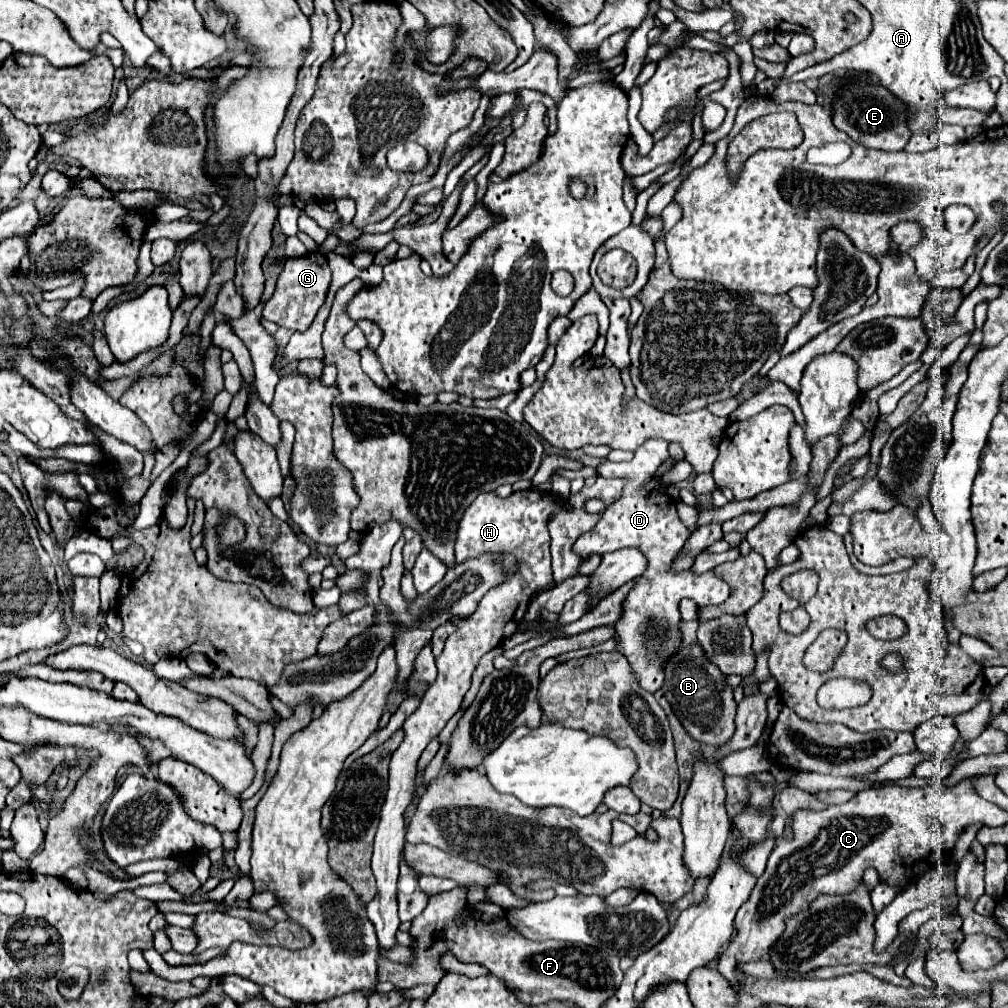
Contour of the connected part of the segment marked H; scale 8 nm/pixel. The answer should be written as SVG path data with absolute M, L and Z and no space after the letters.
M526 489L526 491L514 491L508 497L498 497L496 493L480 493L480 497L474 499L474 503L466 509L464 517L458 525L458 539L456 539L456 563L464 563L466 559L480 557L480 555L512 555L516 557L516 571L496 587L492 587L482 601L478 603L478 609L466 617L452 617L452 623L456 625L456 631L446 639L442 655L436 659L438 667L438 679L424 695L420 707L404 721L404 741L400 747L392 753L390 759L390 787L386 793L386 803L380 813L380 825L374 841L374 855L372 855L372 871L376 877L378 893L368 903L368 919L376 925L378 943L384 951L396 947L396 933L400 927L398 917L398 897L396 897L396 879L398 879L398 865L400 865L400 849L404 847L404 811L410 805L412 793L414 793L414 775L416 775L416 763L422 755L424 747L430 743L432 737L436 737L448 719L460 709L462 699L466 691L470 689L470 677L476 669L476 663L482 655L492 651L494 647L502 645L508 637L512 637L522 617L528 609L530 599L538 591L552 589L552 557L550 557L550 533L548 533L548 521L554 513L566 511L566 503L552 495L544 493L540 489Z

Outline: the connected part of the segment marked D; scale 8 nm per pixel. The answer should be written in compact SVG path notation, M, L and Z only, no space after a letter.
M652 439L646 441L636 453L634 459L628 463L612 463L604 461L596 467L600 475L606 477L628 477L628 485L624 487L624 493L618 501L606 507L602 519L596 523L596 527L584 535L580 535L574 543L574 551L580 557L588 557L594 553L606 553L616 551L622 547L640 547L650 557L650 565L646 573L638 579L636 587L628 593L628 601L624 601L624 613L622 619L616 623L616 635L620 639L620 651L632 661L632 669L636 669L640 677L640 687L654 693L662 687L664 673L662 667L668 661L668 657L680 649L682 635L676 631L680 623L678 603L682 599L692 599L698 605L718 605L728 599L728 585L724 581L718 581L712 571L704 575L692 575L692 571L684 573L672 573L670 563L672 557L682 549L686 537L690 535L688 529L682 525L676 513L676 501L666 493L640 493L636 487L638 483L646 483L656 467L668 457L668 445L670 441L664 439Z

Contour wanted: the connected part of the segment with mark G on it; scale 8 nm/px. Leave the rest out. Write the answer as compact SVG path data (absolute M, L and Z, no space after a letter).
M308 253L304 257L274 261L274 265L280 269L280 275L276 279L274 295L266 303L264 319L274 321L280 327L288 327L292 331L304 331L312 323L320 305L326 299L326 293L330 287L328 259L320 253Z

